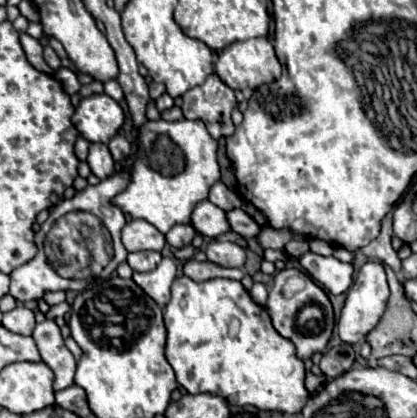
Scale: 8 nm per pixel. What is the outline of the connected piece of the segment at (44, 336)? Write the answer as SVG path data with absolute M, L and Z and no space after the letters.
M46 319L44 323L38 323L34 327L34 333L32 333L38 349L40 349L40 355L42 355L42 361L54 371L56 375L56 381L54 381L54 389L60 391L60 389L66 389L72 385L72 377L74 377L74 371L76 371L76 359L74 355L66 349L64 345L64 337L60 333L60 327L52 321L52 319Z

